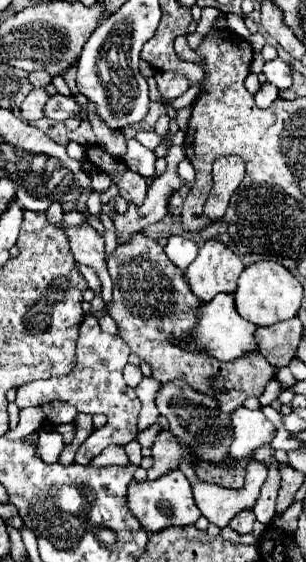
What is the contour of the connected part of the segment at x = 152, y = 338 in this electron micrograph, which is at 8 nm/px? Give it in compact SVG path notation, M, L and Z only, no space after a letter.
M139 231L127 243L121 243L109 255L107 263L113 279L113 303L107 307L107 313L115 319L119 337L151 367L153 379L161 383L183 379L193 389L217 399L219 409L225 413L241 407L247 397L259 397L265 385L275 379L275 367L267 363L259 351L251 351L251 355L243 355L243 359L219 363L219 359L203 355L203 351L195 353L181 347L187 335L191 335L197 309L203 301L189 291L183 271L169 263L165 247L157 239Z

